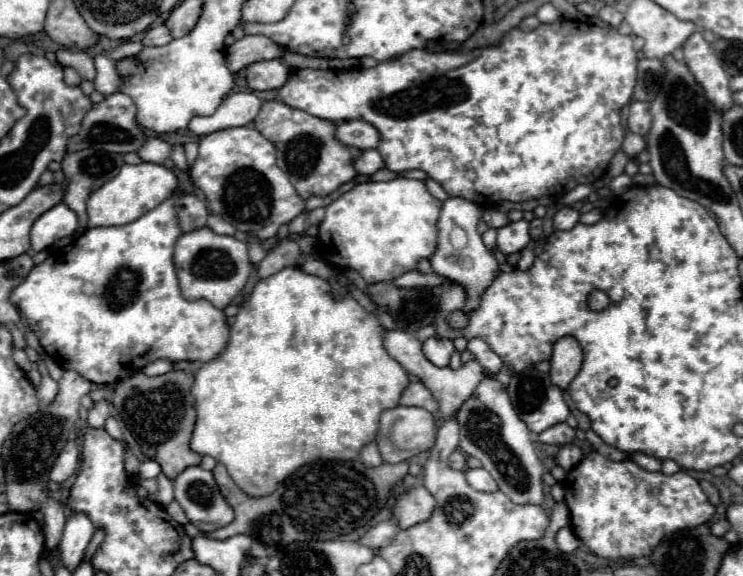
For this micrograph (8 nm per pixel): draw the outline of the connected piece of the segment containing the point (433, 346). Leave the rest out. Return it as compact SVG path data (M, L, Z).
M429 338L423 344L423 354L435 366L447 366L453 350L455 350L453 348L453 342L451 340L445 340L445 338Z

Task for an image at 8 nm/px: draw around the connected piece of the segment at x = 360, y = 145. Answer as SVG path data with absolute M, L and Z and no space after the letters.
M351 120L351 122L341 122L337 126L337 134L335 138L351 148L357 150L369 150L369 148L377 148L379 144L379 134L377 130L363 122L363 120Z

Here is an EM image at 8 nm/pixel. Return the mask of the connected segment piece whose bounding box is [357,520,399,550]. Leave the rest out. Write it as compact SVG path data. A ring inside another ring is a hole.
M385 520L385 522L379 522L377 526L373 526L371 530L367 530L367 534L363 534L357 542L371 548L371 550L379 550L383 546L387 546L395 534L397 534L397 522L395 520Z

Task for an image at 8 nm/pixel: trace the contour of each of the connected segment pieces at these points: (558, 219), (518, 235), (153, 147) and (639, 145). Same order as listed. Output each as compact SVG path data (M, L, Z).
M563 206L555 216L553 216L553 226L555 230L571 230L571 226L575 226L579 222L579 210L571 208L571 206Z
M519 220L519 222L507 224L497 230L497 244L503 254L521 252L529 244L529 240L531 240L531 236L529 236L529 222L527 220Z
M149 136L147 142L139 148L137 154L139 154L141 160L145 160L145 162L163 164L163 162L169 158L169 154L171 154L171 144L167 144L167 142L161 140L161 138Z
M627 134L623 144L621 144L621 150L629 156L629 158L635 158L641 150L645 150L645 138L639 136L639 134Z

